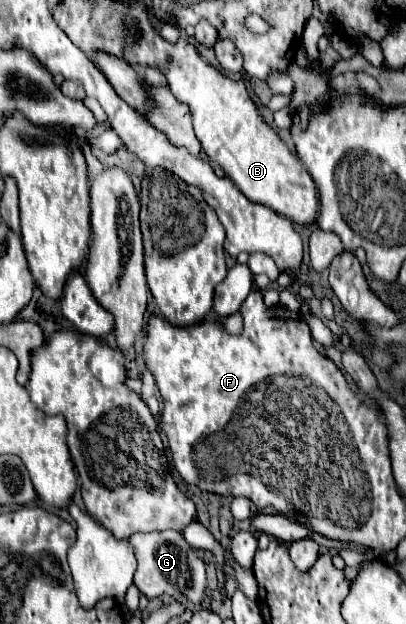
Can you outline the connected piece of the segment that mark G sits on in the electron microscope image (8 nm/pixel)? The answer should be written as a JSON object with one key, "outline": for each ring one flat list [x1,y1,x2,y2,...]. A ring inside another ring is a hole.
{"outline":[[164,531,164,533,142,533,140,539,130,539,134,547,134,555,138,559,138,569,134,573,134,585,138,591,156,599,160,595,184,597,192,603,202,603,206,597,206,571,202,559,196,557,194,549,186,543,182,533]]}

